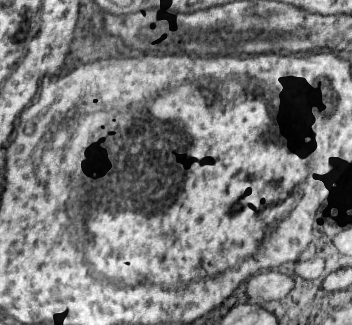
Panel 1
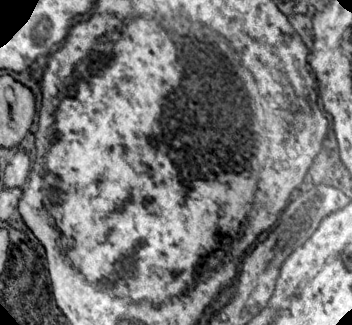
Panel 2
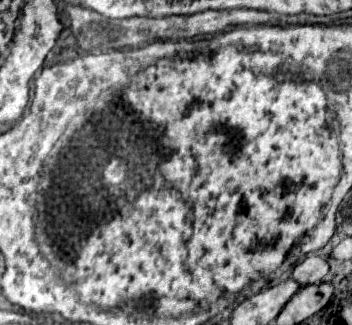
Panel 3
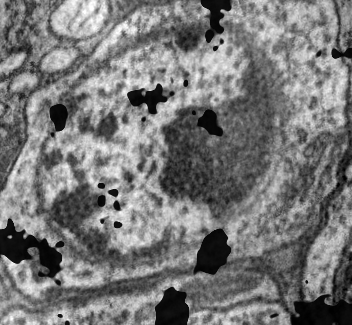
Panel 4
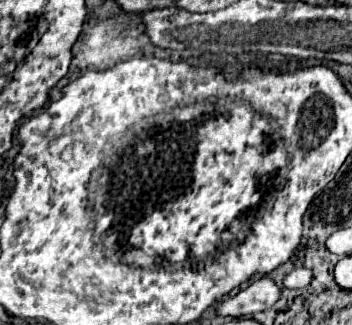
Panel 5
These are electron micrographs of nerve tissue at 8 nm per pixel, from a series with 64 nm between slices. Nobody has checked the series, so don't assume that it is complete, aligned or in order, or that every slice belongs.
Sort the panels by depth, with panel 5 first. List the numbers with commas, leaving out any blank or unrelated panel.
5, 1, 4, 2, 3

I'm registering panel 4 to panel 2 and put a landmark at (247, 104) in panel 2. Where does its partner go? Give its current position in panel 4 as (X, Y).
(268, 162)

